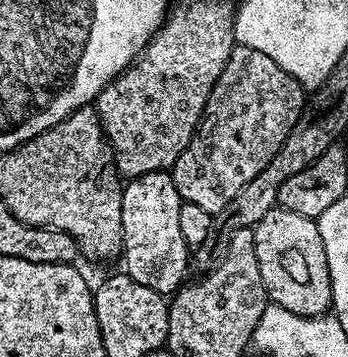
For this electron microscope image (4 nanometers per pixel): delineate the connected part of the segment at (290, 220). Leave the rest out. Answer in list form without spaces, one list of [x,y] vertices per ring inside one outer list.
[[[273,207],[258,219],[252,234],[258,255],[258,271],[269,302],[286,307],[286,311],[294,315],[325,316],[332,308],[332,288],[326,247],[322,247],[322,235],[316,221],[306,215],[298,215],[298,211]]]

